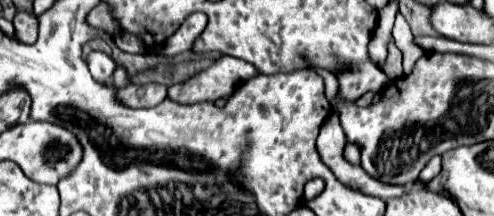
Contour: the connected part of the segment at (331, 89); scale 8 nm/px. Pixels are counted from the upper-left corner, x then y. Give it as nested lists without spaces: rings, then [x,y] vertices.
[[[312,66],[314,68],[314,72],[318,72],[322,78],[324,78],[324,84],[326,84],[326,92],[330,94],[330,98],[334,96],[334,92],[338,90],[338,82],[336,82],[336,76],[332,74],[332,72],[328,72],[328,70],[324,70],[324,68],[316,68],[316,66]]]

